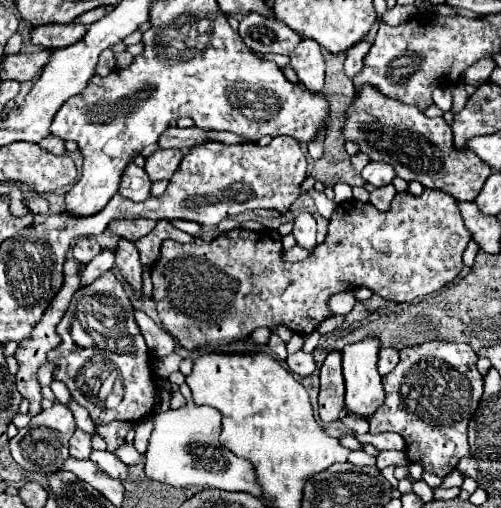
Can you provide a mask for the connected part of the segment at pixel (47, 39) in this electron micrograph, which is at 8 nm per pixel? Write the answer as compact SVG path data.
M75 22L71 24L45 24L41 28L31 30L31 42L41 44L45 48L67 48L79 42L85 36L85 26Z

